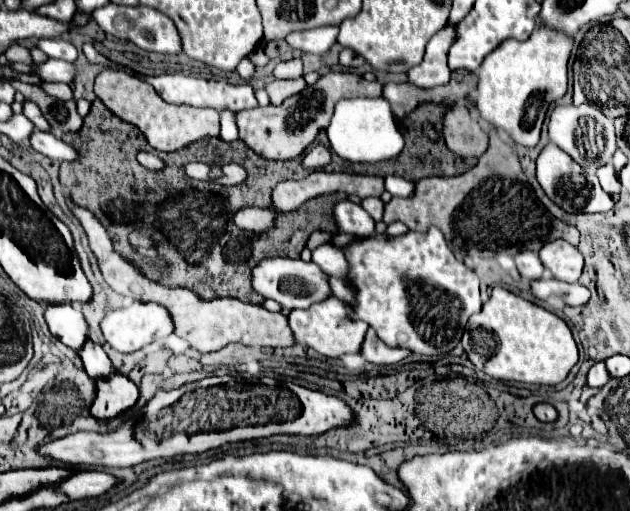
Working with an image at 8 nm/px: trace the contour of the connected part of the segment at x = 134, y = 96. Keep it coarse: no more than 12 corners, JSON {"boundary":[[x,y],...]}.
{"boundary":[[118,69],[96,77],[98,99],[146,141],[174,153],[218,137],[220,113],[166,103]]}

